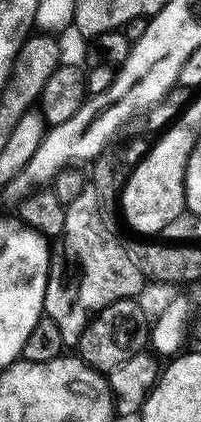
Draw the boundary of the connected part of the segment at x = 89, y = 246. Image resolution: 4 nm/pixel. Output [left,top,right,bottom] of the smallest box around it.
[43,201,145,349]

